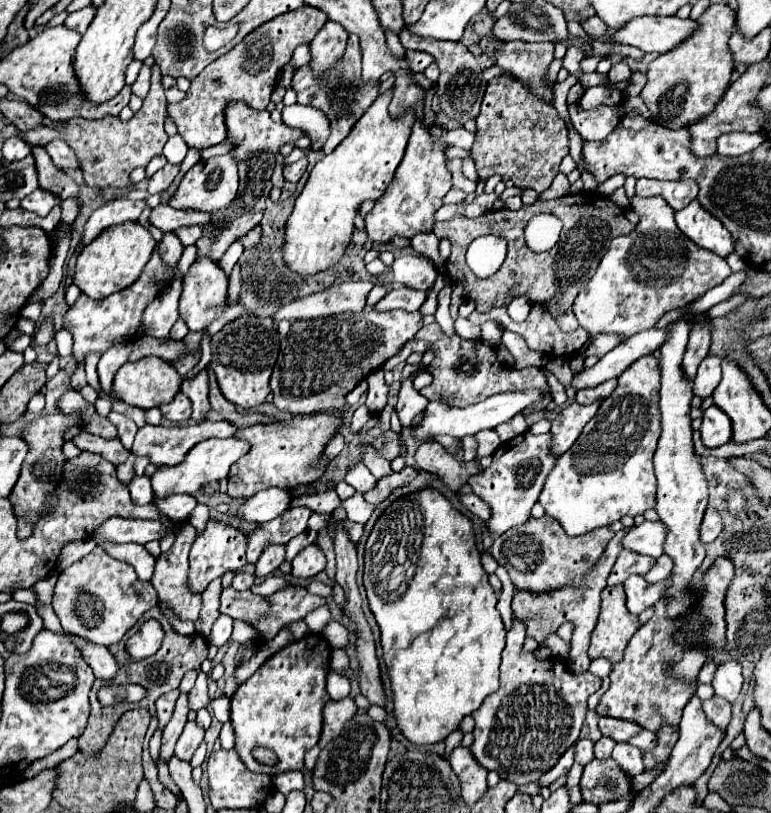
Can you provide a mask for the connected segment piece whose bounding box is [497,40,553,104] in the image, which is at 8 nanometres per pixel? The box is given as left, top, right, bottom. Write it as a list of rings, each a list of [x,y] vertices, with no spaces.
[[[505,42],[497,52],[497,66],[509,70],[513,78],[523,80],[531,90],[541,96],[547,104],[553,104],[553,88],[545,86],[541,76],[553,60],[551,42]]]

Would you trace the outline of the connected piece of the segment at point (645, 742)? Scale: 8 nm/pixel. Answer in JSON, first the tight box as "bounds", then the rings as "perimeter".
{"bounds":[627,730,655,750],"perimeter":[[[641,730],[639,734],[635,734],[635,738],[629,738],[627,740],[631,746],[637,746],[637,748],[641,748],[641,750],[647,750],[647,746],[655,746],[653,742],[655,742],[655,734],[653,732],[649,732],[649,730]]]}

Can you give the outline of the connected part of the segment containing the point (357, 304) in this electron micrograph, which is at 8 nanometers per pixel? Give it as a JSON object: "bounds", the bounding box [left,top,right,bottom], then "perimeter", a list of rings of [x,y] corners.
{"bounds":[271,282,373,324],"perimeter":[[[341,282],[337,286],[315,292],[307,298],[293,300],[291,304],[279,308],[271,320],[277,324],[281,320],[305,320],[305,318],[323,318],[341,312],[361,312],[371,292],[373,282]]]}

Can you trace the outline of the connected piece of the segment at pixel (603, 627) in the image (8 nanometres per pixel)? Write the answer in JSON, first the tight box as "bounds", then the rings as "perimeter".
{"bounds":[589,586,637,664],"perimeter":[[[623,586],[605,588],[601,596],[599,620],[591,634],[589,658],[607,658],[611,664],[621,662],[625,646],[637,628],[637,616],[633,616],[625,606]]]}

